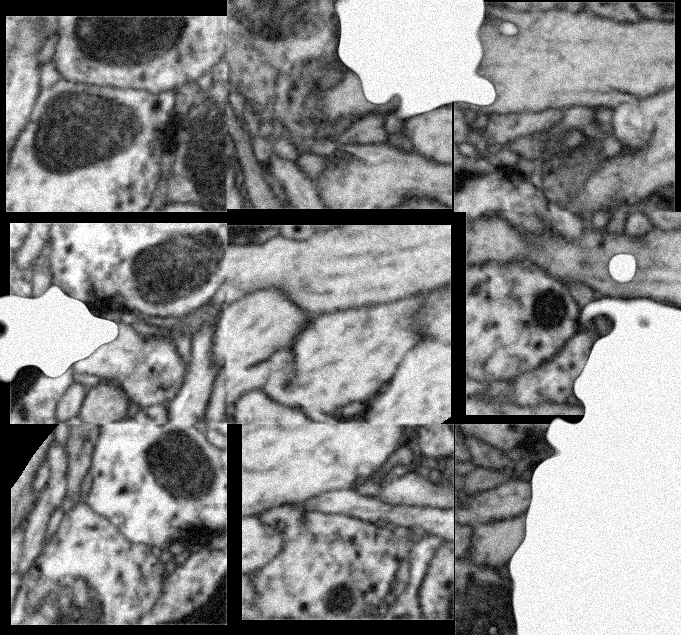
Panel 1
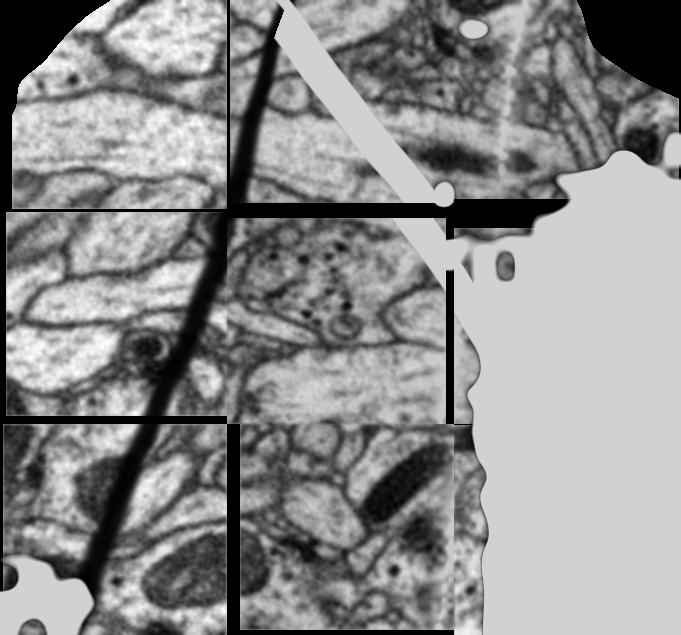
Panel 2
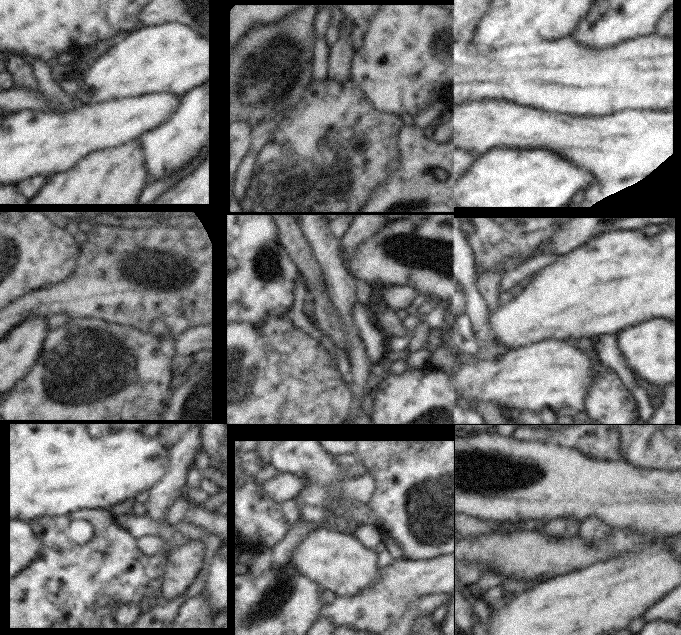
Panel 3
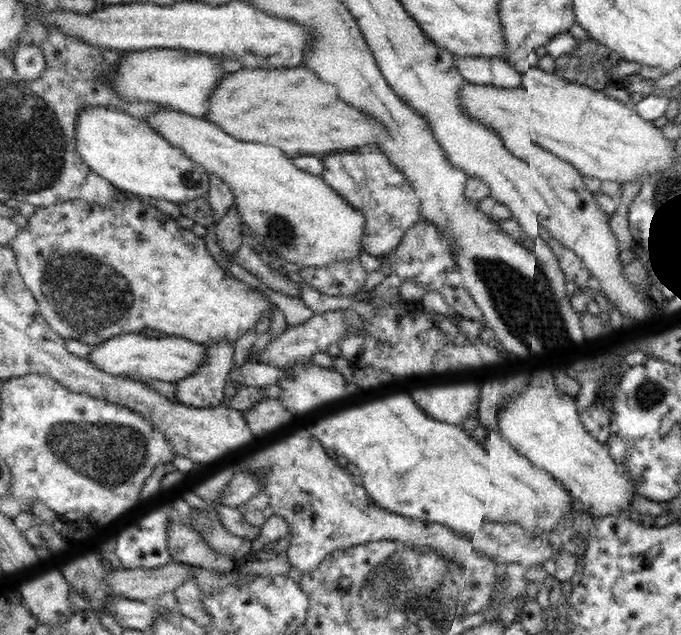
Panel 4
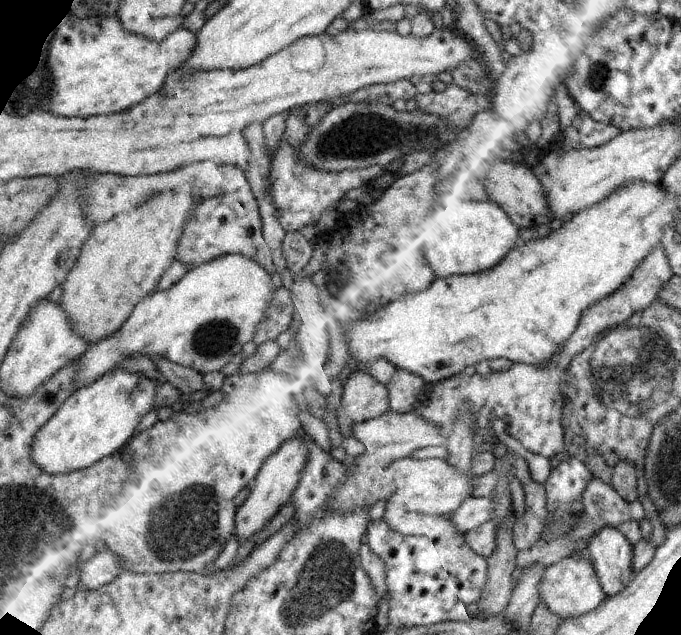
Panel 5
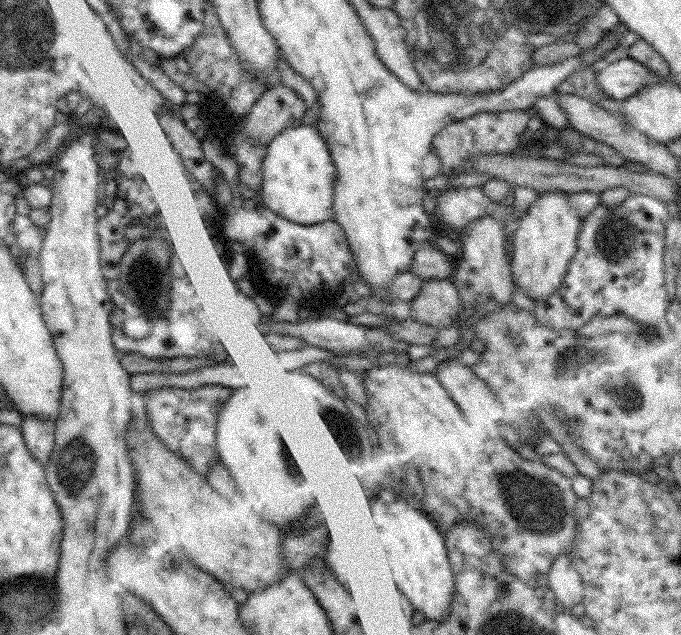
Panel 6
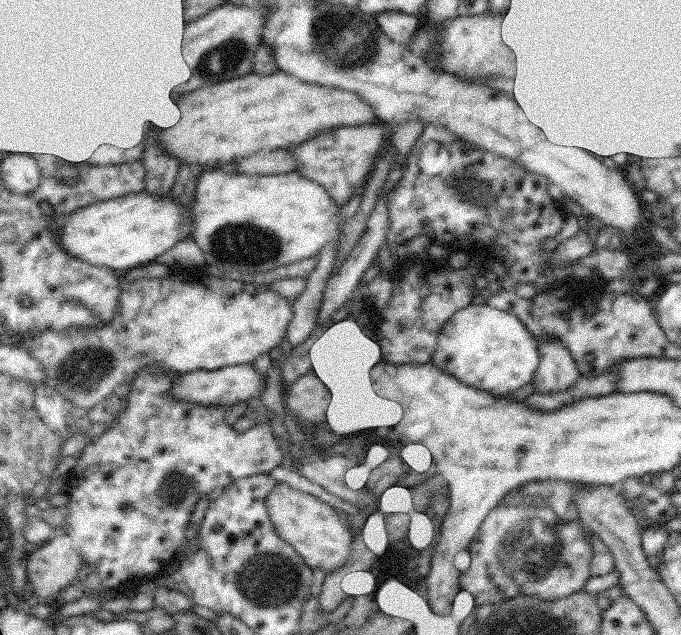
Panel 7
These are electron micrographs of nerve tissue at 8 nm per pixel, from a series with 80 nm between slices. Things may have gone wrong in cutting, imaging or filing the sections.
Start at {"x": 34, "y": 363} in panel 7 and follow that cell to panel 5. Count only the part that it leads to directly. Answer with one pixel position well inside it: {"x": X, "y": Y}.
{"x": 100, "y": 569}

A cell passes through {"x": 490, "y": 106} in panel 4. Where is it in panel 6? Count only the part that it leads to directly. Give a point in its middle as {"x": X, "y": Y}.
{"x": 0, "y": 314}

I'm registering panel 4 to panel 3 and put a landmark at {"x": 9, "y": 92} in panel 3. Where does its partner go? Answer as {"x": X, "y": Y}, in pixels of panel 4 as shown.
{"x": 246, "y": 244}

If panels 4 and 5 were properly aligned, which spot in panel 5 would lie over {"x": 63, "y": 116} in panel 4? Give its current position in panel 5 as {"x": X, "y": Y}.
{"x": 16, "y": 476}

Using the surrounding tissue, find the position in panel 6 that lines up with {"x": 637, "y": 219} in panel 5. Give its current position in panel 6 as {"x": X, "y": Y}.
{"x": 304, "y": 10}

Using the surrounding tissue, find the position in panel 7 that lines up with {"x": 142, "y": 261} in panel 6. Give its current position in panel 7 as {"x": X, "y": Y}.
{"x": 488, "y": 199}

